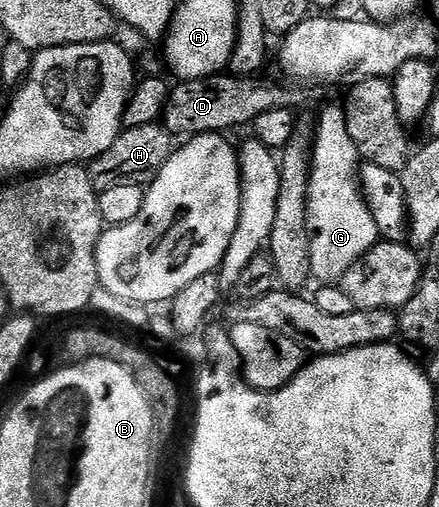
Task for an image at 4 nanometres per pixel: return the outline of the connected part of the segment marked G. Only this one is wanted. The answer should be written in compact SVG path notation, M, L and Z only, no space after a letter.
M341 106L330 107L317 118L308 179L307 227L312 277L334 283L380 239L377 223L366 207L359 181L360 156L346 127Z

